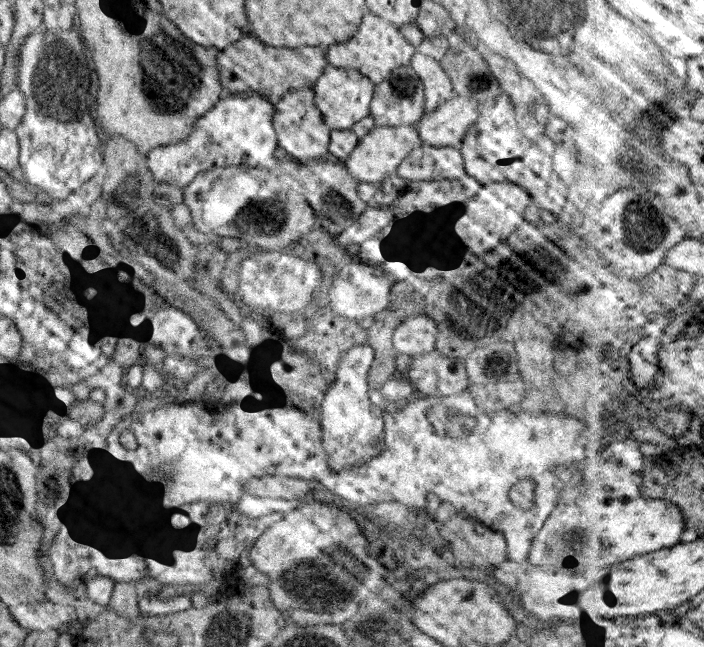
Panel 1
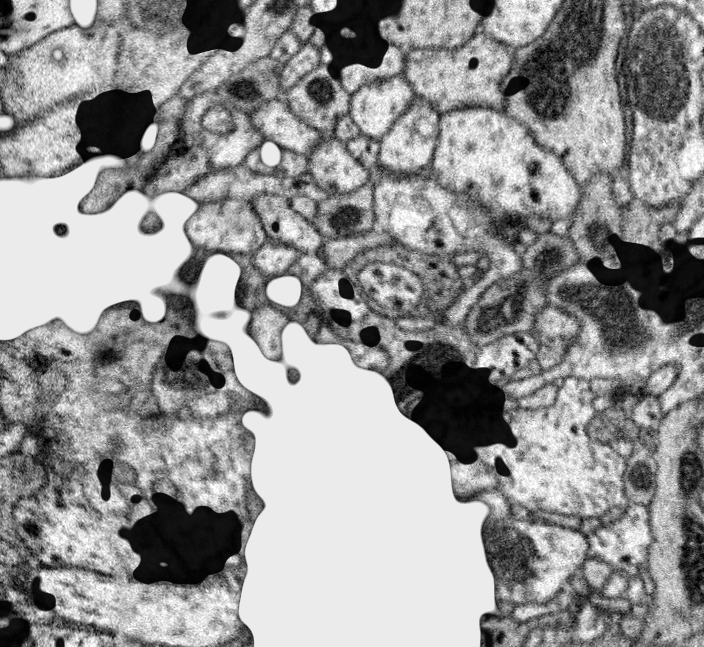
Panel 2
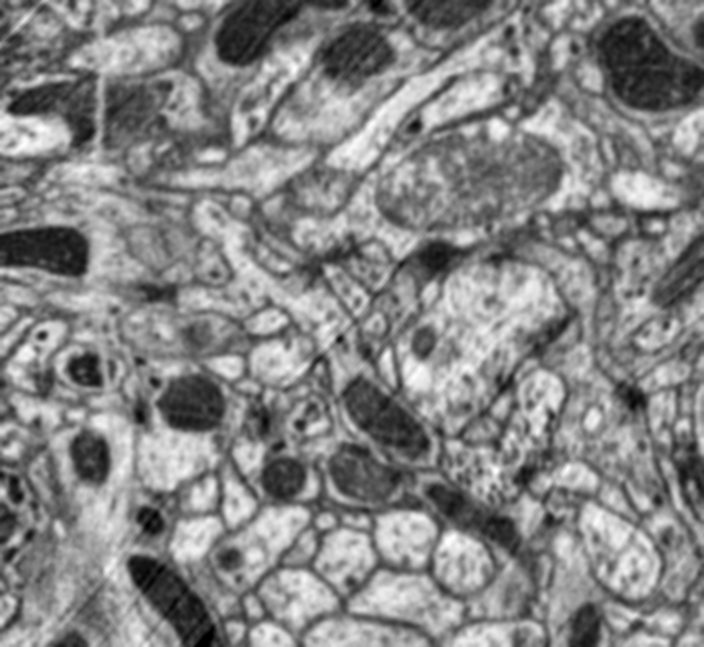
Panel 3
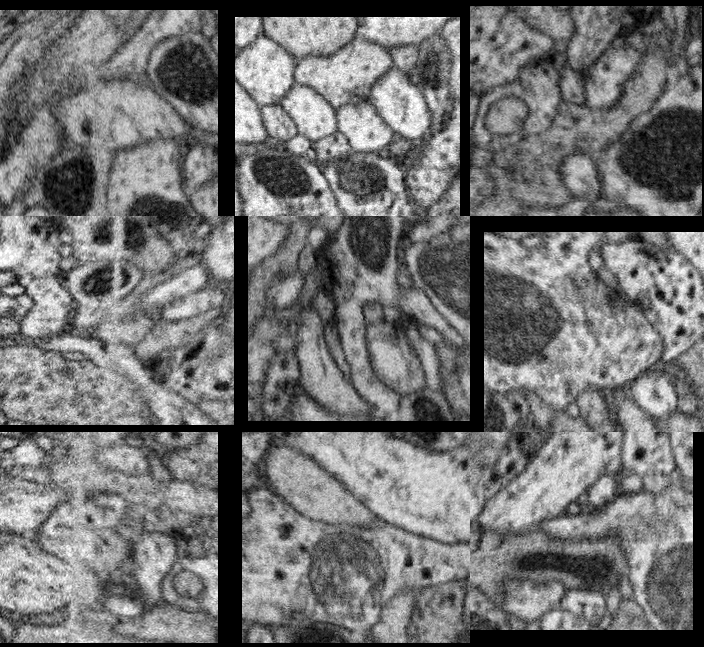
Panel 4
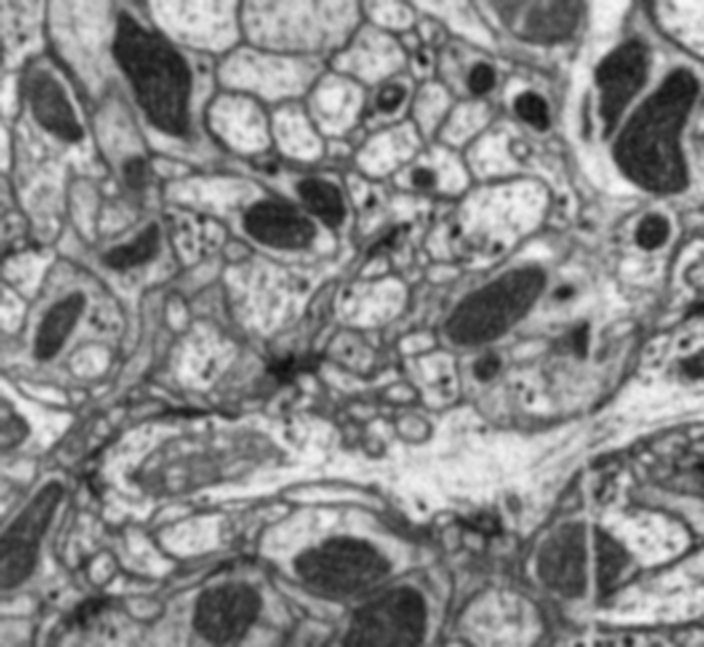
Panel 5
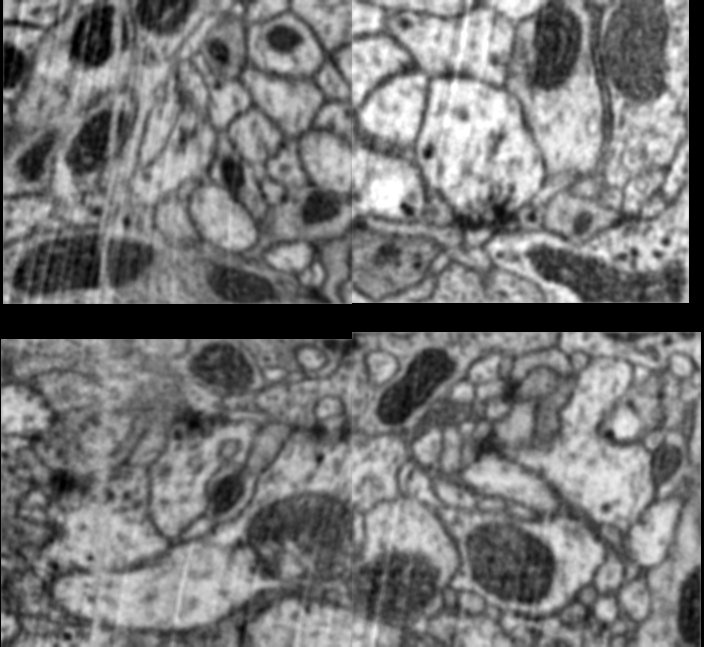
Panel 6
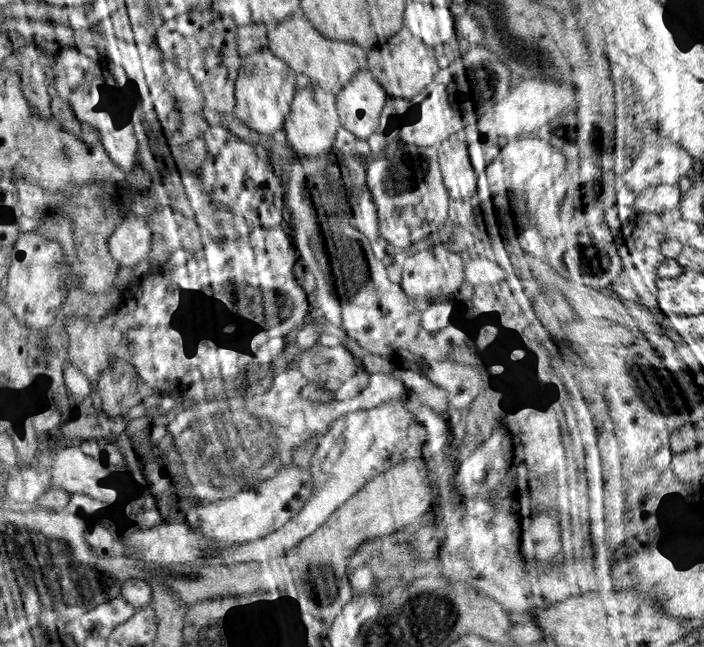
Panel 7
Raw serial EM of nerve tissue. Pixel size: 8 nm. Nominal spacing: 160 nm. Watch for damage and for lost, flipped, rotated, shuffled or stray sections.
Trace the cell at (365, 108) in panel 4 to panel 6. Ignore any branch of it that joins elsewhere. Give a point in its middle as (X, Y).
(396, 112)

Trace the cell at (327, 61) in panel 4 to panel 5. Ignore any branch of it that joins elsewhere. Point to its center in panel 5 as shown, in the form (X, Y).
(269, 78)

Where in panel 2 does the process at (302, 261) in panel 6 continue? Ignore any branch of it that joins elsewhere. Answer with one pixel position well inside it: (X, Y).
(276, 259)

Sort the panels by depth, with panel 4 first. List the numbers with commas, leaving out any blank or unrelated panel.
4, 7, 3, 5, 1, 2, 6

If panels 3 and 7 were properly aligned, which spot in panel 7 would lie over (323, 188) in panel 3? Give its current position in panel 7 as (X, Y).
(373, 452)

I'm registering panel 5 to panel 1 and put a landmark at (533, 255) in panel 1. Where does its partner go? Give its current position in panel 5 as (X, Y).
(540, 257)

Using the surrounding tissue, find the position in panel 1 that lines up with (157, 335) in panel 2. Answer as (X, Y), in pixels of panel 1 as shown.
(524, 325)

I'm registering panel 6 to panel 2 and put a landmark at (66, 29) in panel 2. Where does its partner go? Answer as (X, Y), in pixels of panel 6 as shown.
(96, 4)

